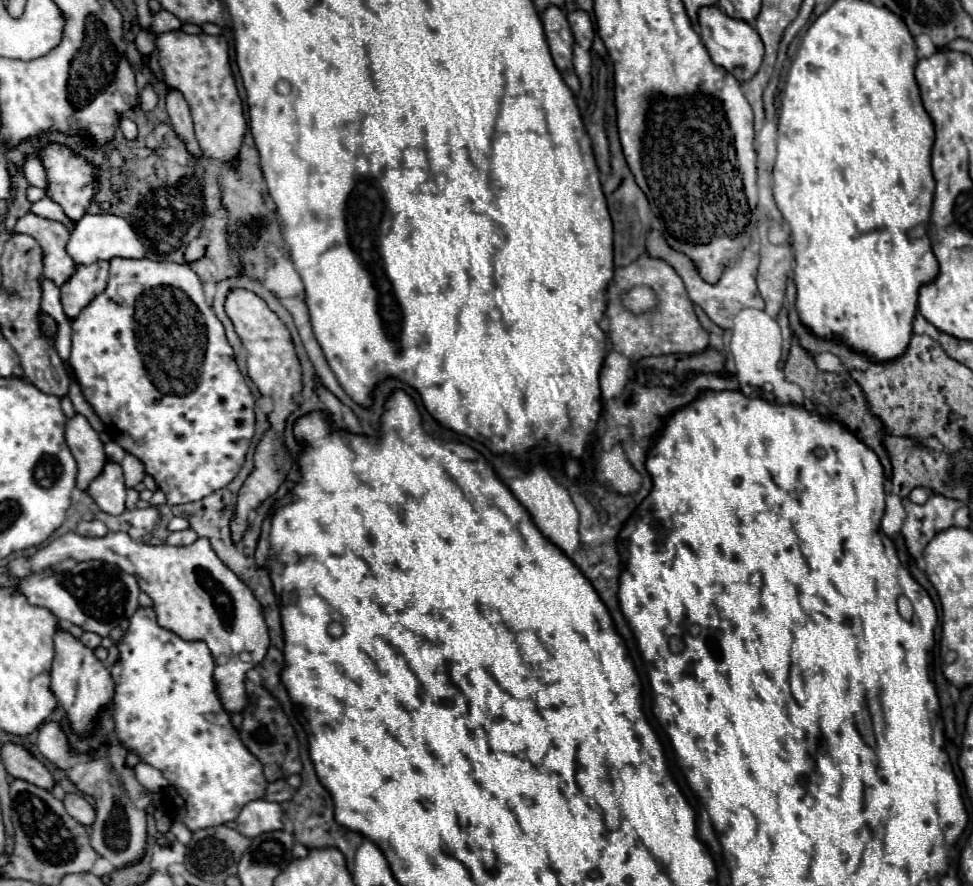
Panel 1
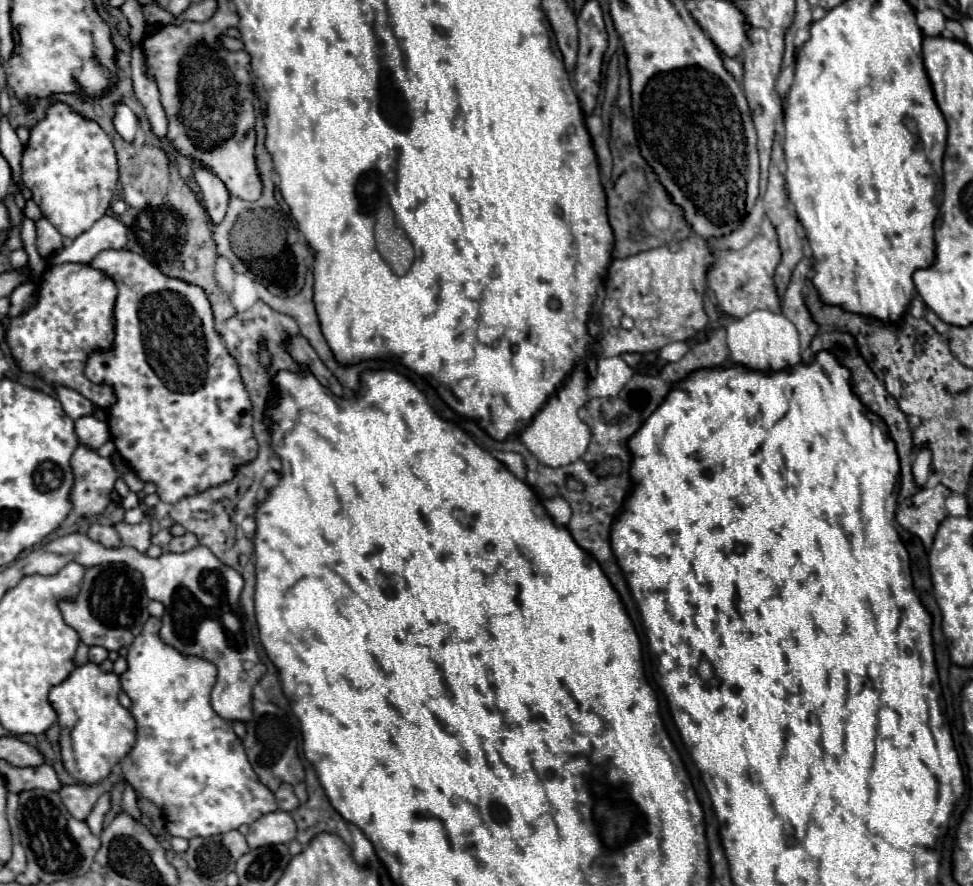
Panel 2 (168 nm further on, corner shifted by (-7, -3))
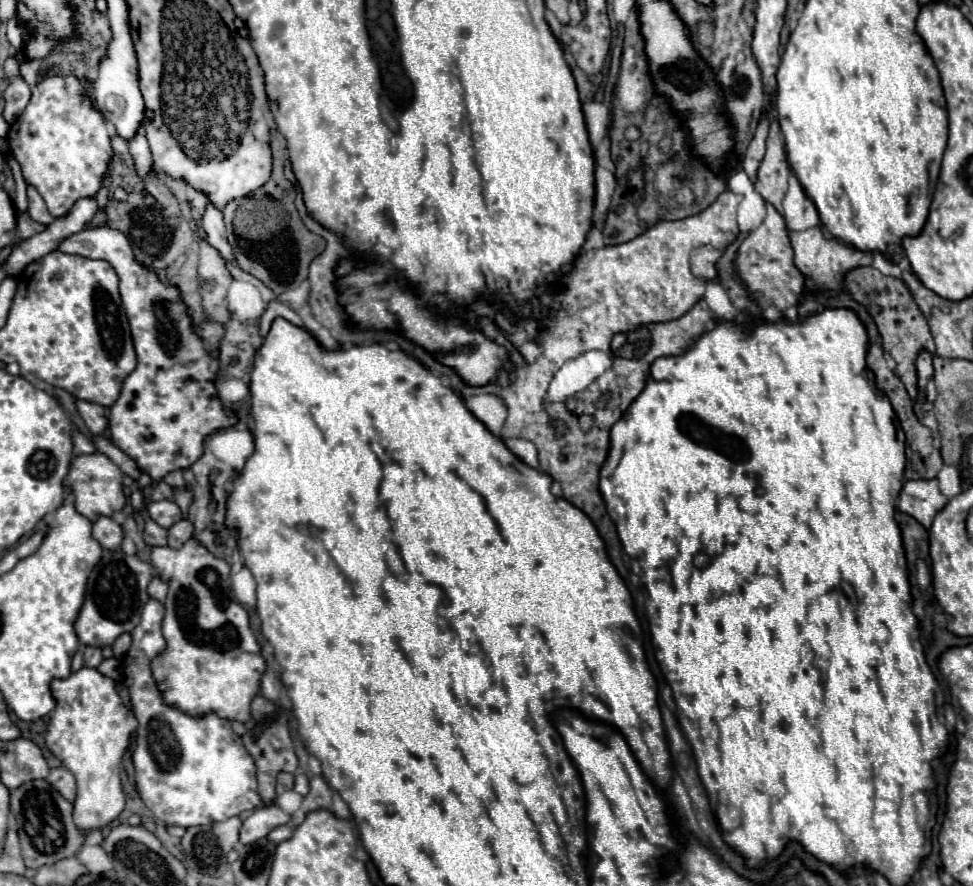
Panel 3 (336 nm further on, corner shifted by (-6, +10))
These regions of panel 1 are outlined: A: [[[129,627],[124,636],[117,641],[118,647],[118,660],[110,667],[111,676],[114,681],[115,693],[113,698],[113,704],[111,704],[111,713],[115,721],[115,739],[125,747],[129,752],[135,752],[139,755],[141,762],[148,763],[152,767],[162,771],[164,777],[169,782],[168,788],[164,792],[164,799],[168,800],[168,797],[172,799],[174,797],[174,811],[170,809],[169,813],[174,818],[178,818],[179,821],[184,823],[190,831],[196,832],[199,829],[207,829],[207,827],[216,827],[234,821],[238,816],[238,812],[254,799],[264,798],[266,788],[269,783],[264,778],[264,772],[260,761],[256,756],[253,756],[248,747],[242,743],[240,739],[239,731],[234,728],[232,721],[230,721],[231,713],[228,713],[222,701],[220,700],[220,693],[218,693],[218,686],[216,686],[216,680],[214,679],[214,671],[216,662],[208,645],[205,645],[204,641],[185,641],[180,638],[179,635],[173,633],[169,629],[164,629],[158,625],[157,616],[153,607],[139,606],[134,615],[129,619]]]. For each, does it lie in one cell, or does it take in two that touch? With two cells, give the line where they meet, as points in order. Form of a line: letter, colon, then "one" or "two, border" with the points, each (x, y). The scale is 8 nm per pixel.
A: one

